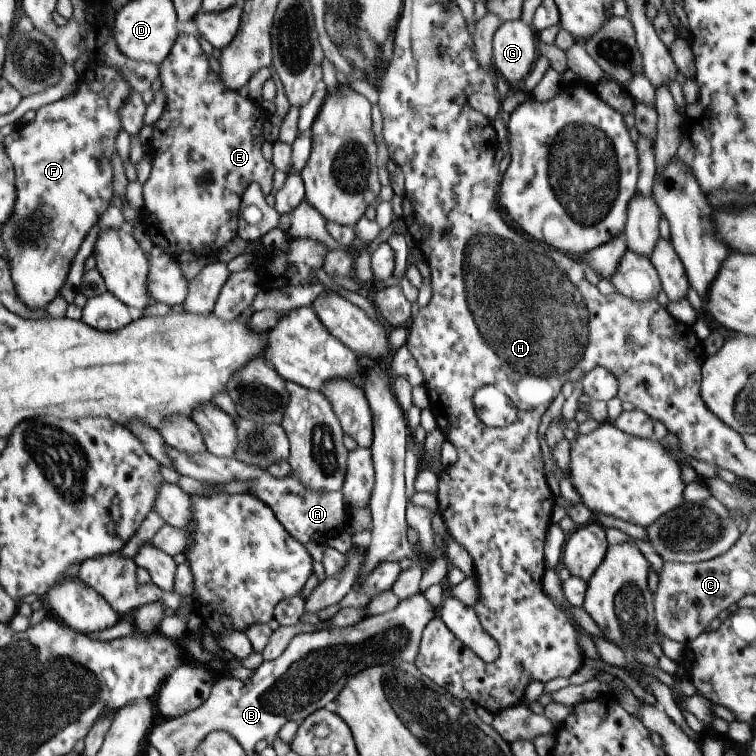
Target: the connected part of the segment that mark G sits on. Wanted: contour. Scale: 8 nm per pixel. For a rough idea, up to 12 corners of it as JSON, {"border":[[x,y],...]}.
{"border":[[503,21],[492,37],[494,74],[515,86],[535,61],[534,32]]}

